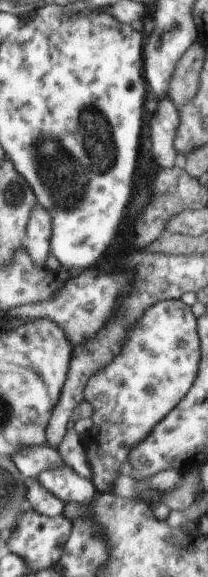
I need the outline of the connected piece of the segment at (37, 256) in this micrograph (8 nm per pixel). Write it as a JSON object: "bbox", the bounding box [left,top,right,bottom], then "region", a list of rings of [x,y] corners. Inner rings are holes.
{"bbox":[22,203,51,267],"region":[[[36,203],[29,215],[28,233],[22,245],[29,253],[35,266],[42,267],[48,255],[49,239],[51,238],[50,214]]]}

